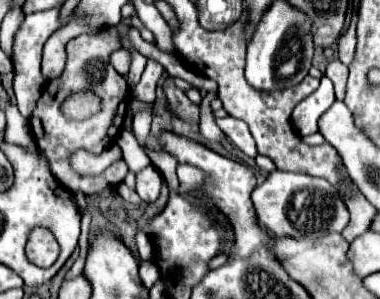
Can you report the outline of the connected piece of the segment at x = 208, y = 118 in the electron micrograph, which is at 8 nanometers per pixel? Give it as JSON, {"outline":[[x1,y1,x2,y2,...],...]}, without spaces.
{"outline":[[209,91,203,101,201,101,201,133,203,137,207,137,209,141,221,141,223,139,223,131,217,127,215,123,215,115,211,109,211,101,217,97,215,91]]}

